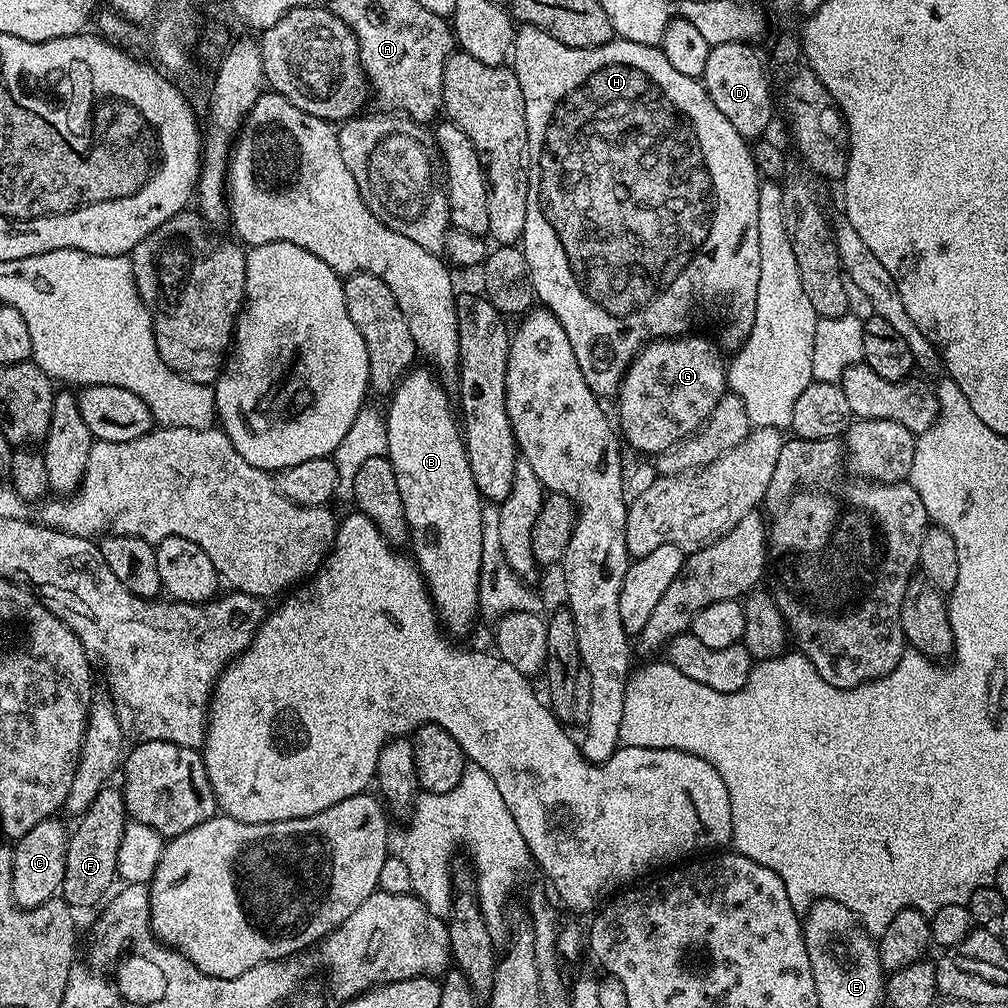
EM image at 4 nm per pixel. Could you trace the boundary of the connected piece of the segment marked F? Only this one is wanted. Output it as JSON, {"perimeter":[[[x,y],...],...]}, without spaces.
{"perimeter":[[[109,786],[103,788],[98,798],[90,802],[83,816],[75,821],[76,828],[74,824],[68,838],[62,889],[62,898],[72,909],[92,907],[95,909],[113,891],[112,883],[118,880],[116,863],[119,844],[122,842],[125,825],[129,820],[130,817],[124,805],[123,791],[119,787]]]}

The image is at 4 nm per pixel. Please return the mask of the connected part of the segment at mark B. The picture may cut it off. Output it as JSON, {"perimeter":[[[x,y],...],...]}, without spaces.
{"perimeter":[[[413,367],[406,373],[391,393],[392,401],[388,404],[388,412],[386,411],[387,458],[394,466],[394,474],[398,478],[398,494],[402,494],[402,506],[406,510],[410,552],[424,576],[425,584],[428,585],[428,595],[432,598],[436,615],[440,617],[441,625],[453,637],[464,636],[471,630],[472,623],[476,620],[476,612],[481,611],[478,578],[482,564],[482,542],[486,531],[483,508],[485,505],[474,482],[474,474],[470,474],[470,462],[464,449],[462,428],[458,423],[453,401],[452,404],[448,401],[449,393],[431,367],[420,367]]]}

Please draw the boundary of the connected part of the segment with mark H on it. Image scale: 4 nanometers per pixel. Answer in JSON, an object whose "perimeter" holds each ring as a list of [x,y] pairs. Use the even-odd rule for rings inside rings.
{"perimeter":[[[525,24],[517,27],[514,32],[512,41],[512,51],[510,53],[510,67],[516,73],[518,78],[518,86],[522,86],[522,98],[526,102],[526,130],[528,131],[528,181],[530,182],[530,190],[528,191],[528,201],[526,202],[526,230],[524,231],[524,239],[522,247],[526,254],[526,262],[528,269],[532,275],[532,291],[535,299],[539,301],[543,307],[550,309],[554,314],[554,318],[558,318],[558,322],[562,322],[562,330],[566,330],[566,338],[570,338],[570,346],[574,350],[574,358],[578,358],[578,366],[582,370],[582,378],[586,378],[586,386],[590,386],[590,390],[597,398],[615,397],[620,390],[620,383],[624,377],[624,372],[632,362],[632,357],[644,347],[645,344],[661,338],[671,338],[689,331],[688,328],[694,322],[694,317],[700,310],[700,294],[698,294],[698,286],[702,286],[702,282],[716,294],[718,300],[732,300],[734,308],[756,308],[756,297],[758,296],[758,284],[756,283],[756,270],[758,267],[758,253],[756,251],[756,193],[762,183],[761,173],[756,166],[756,157],[753,149],[750,147],[749,141],[745,140],[742,134],[738,134],[738,130],[734,130],[734,126],[730,122],[730,118],[725,118],[718,111],[718,106],[714,106],[714,102],[710,102],[710,94],[704,89],[703,83],[694,78],[686,78],[686,74],[682,74],[678,70],[674,70],[674,66],[670,66],[670,62],[666,62],[664,53],[659,47],[650,45],[639,45],[638,42],[630,42],[613,38],[610,42],[612,48],[607,48],[605,44],[597,48],[571,48],[562,42],[558,42],[550,34],[546,34],[542,30],[538,30],[533,24]],[[684,264],[684,316],[644,316],[646,312],[640,314],[628,314],[634,312],[638,306],[644,306],[644,302],[650,298],[650,294],[654,292],[654,288],[658,288],[660,284],[668,282]],[[616,288],[630,288],[628,292],[620,292],[620,296],[616,296]]]}

